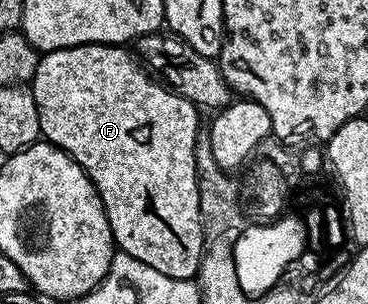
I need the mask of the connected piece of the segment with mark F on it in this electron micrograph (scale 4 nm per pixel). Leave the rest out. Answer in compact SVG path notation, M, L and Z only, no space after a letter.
M86 43L85 45L46 52L40 58L37 73L31 78L29 84L33 93L33 101L37 101L39 129L46 142L59 147L66 155L72 155L77 161L77 165L81 165L83 172L93 181L93 185L103 202L103 208L115 238L116 248L122 254L137 257L137 261L145 261L145 265L157 269L157 273L165 273L165 277L195 279L198 276L199 263L202 261L203 255L203 225L199 216L198 175L195 168L195 147L201 142L201 135L199 135L201 111L194 103L178 95L170 86L152 78L142 62L132 52L131 56L127 50L128 48L123 45Z

